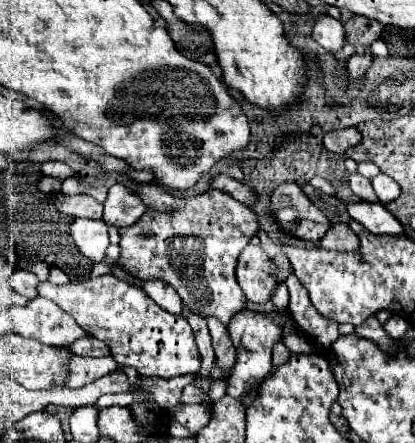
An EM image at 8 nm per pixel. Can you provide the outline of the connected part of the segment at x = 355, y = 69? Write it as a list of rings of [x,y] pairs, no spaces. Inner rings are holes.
[[[364,53],[364,55],[352,55],[346,65],[348,65],[348,71],[350,71],[352,79],[362,79],[366,69],[370,67],[370,63],[372,63],[372,55]]]

